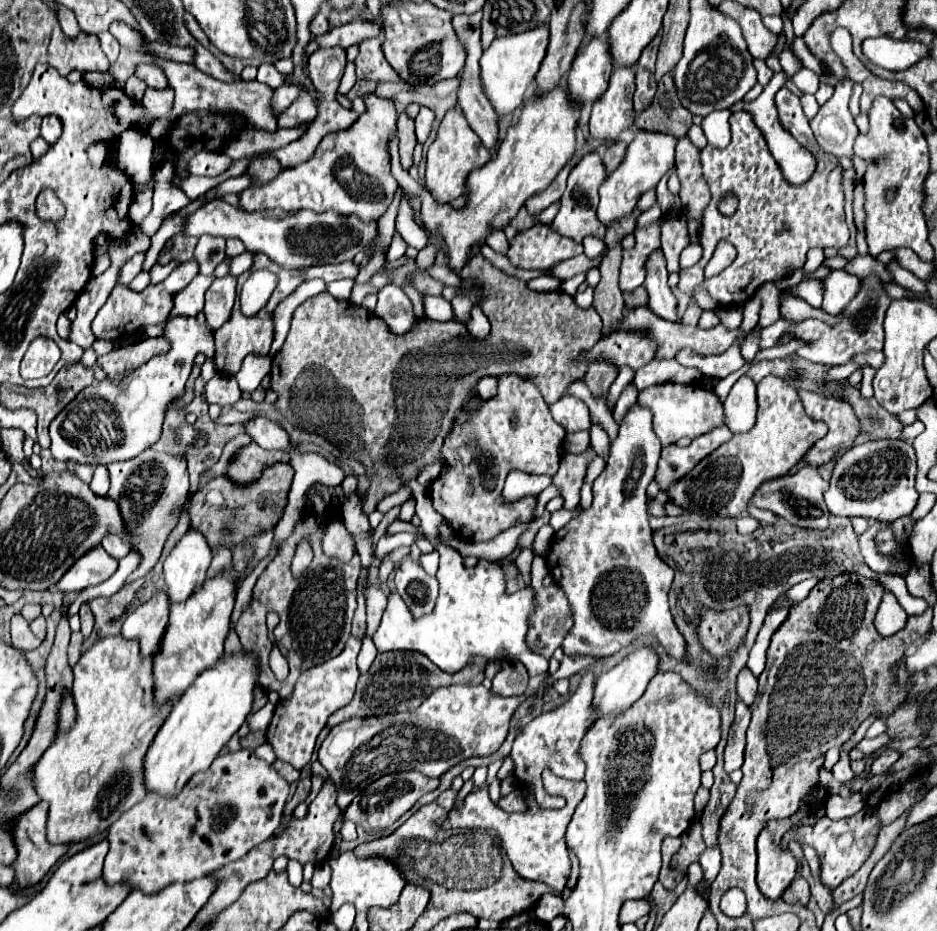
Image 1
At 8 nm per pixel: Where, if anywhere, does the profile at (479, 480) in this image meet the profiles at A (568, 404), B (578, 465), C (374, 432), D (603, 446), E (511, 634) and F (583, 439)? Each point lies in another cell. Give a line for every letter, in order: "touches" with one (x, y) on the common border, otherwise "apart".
A: touches (555, 420)
B: touches (559, 464)
C: touches (529, 381)
D: apart
E: touches (435, 508)
F: touches (563, 442)

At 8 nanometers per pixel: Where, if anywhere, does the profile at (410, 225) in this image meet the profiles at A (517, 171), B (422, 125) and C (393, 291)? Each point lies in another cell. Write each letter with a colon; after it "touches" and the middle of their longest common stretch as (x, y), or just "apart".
A: touches (424, 232)
B: apart
C: apart

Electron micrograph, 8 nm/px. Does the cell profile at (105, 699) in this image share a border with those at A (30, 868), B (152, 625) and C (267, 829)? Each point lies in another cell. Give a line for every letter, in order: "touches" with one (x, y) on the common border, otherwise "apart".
A: touches (46, 826)
B: touches (138, 646)
C: touches (125, 810)

